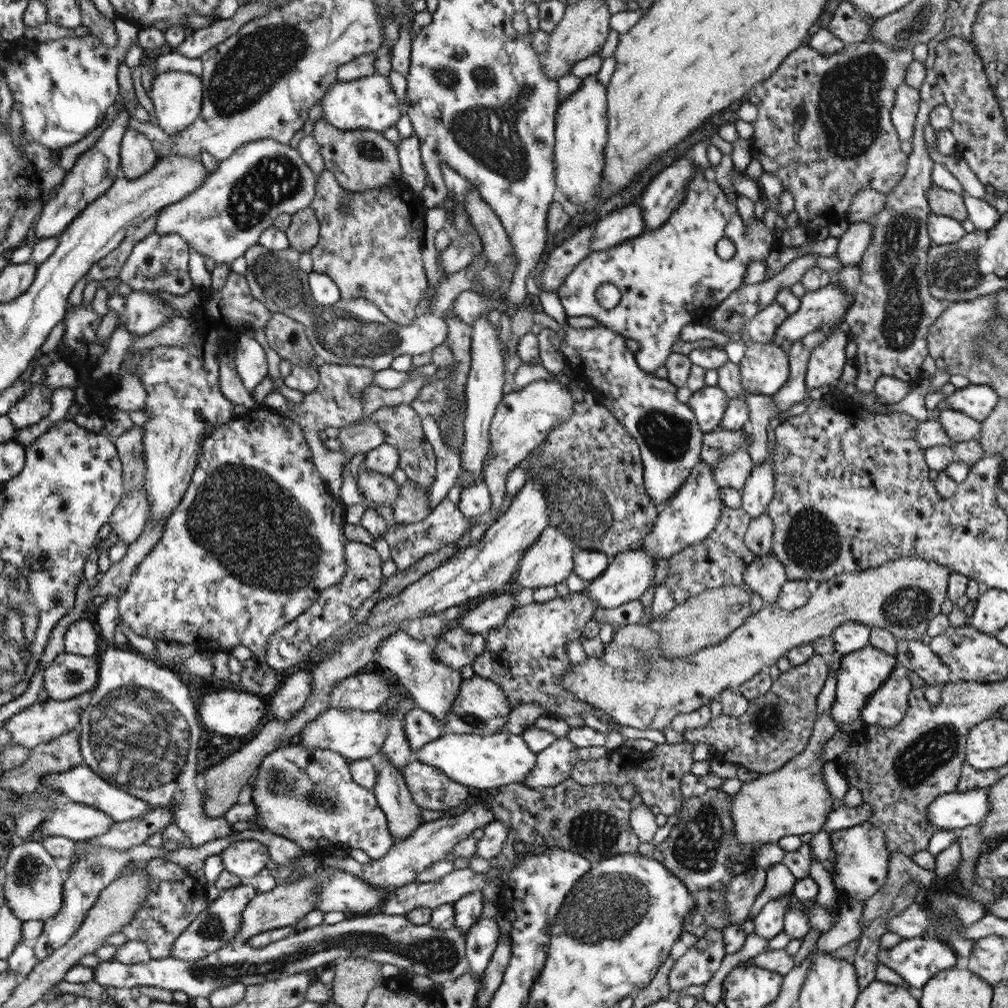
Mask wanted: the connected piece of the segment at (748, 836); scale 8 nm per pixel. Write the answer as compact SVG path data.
M830 711L818 715L812 736L800 754L796 754L781 769L742 783L730 805L740 844L752 846L756 850L764 844L778 843L784 836L802 836L806 832L815 834L822 830L828 813L835 808L835 800L824 782L824 764L828 760L822 752L825 751L827 740L837 730L838 723Z

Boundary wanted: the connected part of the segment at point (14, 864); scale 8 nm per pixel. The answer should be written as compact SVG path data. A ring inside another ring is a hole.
M35 838L14 844L9 849L8 859L2 867L6 873L4 892L11 912L23 922L56 917L64 902L64 886L61 871L55 857L45 850L41 840Z

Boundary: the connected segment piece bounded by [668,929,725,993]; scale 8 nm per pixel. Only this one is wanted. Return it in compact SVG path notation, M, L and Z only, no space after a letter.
M714 929L698 938L695 946L680 948L676 964L668 974L673 993L688 986L706 985L720 968L725 957L724 946L722 929Z

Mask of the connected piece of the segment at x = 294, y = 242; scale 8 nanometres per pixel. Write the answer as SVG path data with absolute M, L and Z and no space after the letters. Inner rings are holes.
M311 206L291 215L291 223L285 230L289 246L298 252L309 252L319 241L319 220Z

